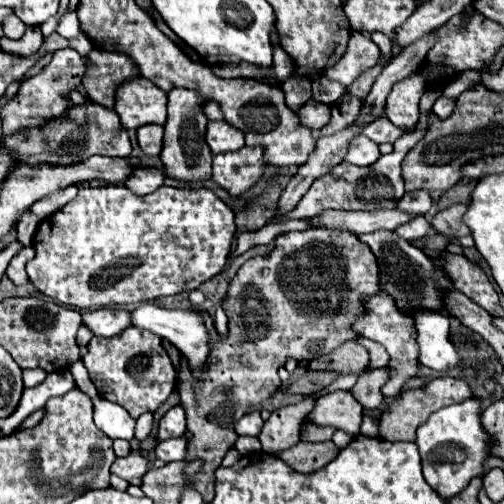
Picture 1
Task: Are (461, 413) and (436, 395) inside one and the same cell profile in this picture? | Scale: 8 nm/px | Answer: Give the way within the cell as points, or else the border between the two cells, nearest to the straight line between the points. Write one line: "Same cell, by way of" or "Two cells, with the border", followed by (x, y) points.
Two cells, with the border (414, 441), (417, 428), (425, 424), (433, 412), (456, 403), (464, 402), (471, 398), (472, 395)

